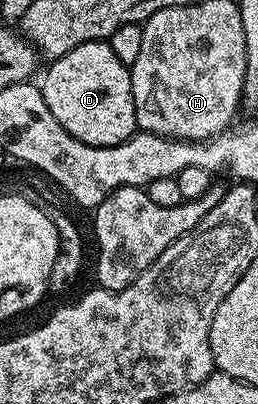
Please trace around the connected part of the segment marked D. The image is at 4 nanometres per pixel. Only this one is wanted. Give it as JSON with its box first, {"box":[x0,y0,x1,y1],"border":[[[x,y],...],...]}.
{"box":[40,42,138,147],"border":[[[109,42],[76,45],[76,49],[64,53],[64,57],[53,60],[47,67],[50,68],[47,69],[46,76],[40,80],[42,96],[48,109],[52,109],[52,117],[56,117],[56,121],[60,121],[60,125],[64,125],[64,129],[72,133],[72,137],[93,147],[115,147],[135,134],[138,122],[132,97],[130,69],[122,64],[116,53],[112,53]]]}

